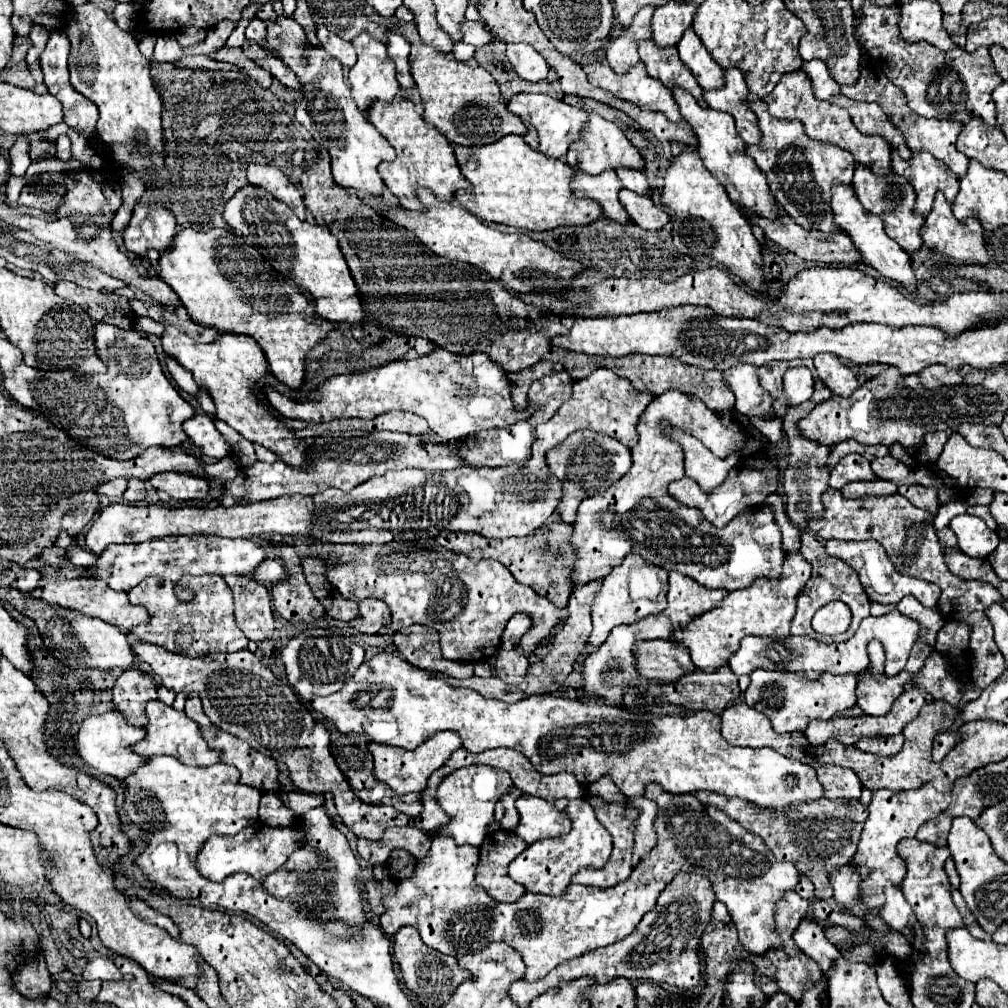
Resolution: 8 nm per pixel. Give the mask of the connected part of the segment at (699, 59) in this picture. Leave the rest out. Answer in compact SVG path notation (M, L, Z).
M689 28L677 44L679 58L691 68L695 80L703 90L717 90L723 86L723 68L707 54L699 36Z

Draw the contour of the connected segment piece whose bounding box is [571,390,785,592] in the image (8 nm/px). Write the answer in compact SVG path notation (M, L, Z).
M667 390L655 398L637 424L639 442L631 448L633 466L629 472L609 490L583 500L577 510L577 520L573 524L575 532L571 536L577 554L573 584L605 578L629 552L641 554L647 562L665 570L683 572L707 588L725 588L729 592L751 586L759 576L777 578L781 574L785 552L771 506L761 504L757 508L747 508L725 528L715 528L699 510L683 506L671 498L667 486L685 476L683 448L661 430L661 422L693 434L717 458L727 458L731 454L747 458L769 446L759 430L751 426L749 418L737 410L715 414L699 398L691 398L679 390Z

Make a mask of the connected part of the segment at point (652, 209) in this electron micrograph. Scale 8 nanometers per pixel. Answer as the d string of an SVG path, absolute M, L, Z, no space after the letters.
M621 190L619 200L629 212L631 220L645 230L661 230L669 222L669 214L657 208L649 196L639 196L635 192Z

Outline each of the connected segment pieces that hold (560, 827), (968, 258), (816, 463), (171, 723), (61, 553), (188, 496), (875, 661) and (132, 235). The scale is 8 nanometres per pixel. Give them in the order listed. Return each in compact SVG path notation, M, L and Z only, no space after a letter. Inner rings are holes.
M523 794L515 802L515 806L521 814L515 834L521 836L529 844L537 840L545 840L545 838L557 838L571 830L571 820L565 811L557 810L553 802L547 802L539 796Z
M941 192L937 194L937 198L933 202L933 210L925 218L923 226L925 226L925 228L921 228L923 244L927 248L935 250L937 254L951 258L957 264L989 264L989 254L987 254L987 248L985 248L981 224L975 218L969 218L967 224L957 222L957 218L951 212L951 204L945 200L945 196Z
M785 422L785 432L787 432L787 438L789 438L789 456L787 456L789 464L787 464L785 472L783 472L783 490L785 490L787 516L795 524L795 520L807 520L809 516L823 514L821 496L829 488L829 484L827 484L829 470L825 468L829 448L805 440L799 434L799 430L795 428L795 424L791 424L791 422Z
M153 700L147 704L147 718L149 718L149 726L145 728L147 736L145 736L145 740L141 740L139 744L133 746L133 750L139 756L149 758L149 756L165 754L165 756L177 758L179 762L183 762L187 766L201 766L201 768L207 768L207 766L213 766L219 762L221 752L207 746L207 742L201 736L199 726L191 718L187 718L185 712L177 712L175 708L159 702L159 700Z
M53 546L53 548L47 548L39 558L41 558L43 562L51 564L51 566L59 566L59 564L65 560L65 550L59 548L59 546Z
M165 472L157 474L151 480L151 486L167 492L175 500L205 500L209 492L209 482L203 478L193 478L189 474Z
M871 640L869 646L869 658L871 658L871 666L873 666L873 672L883 672L883 662L885 662L885 652L883 652L883 646L879 640Z
M137 204L133 218L125 228L125 248L137 256L145 256L149 250L167 250L167 246L171 246L171 238L177 234L173 214L157 208L161 208L161 204Z

